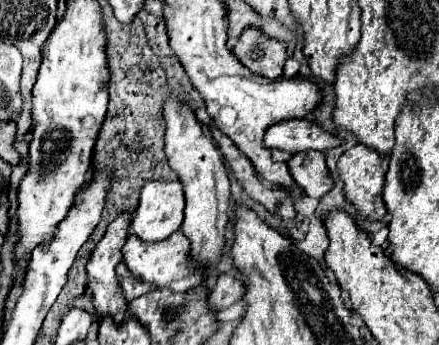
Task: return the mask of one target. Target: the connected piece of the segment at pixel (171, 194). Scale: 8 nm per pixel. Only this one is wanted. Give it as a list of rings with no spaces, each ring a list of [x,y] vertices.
[[[150,180],[140,192],[140,202],[132,218],[132,232],[144,242],[166,240],[184,220],[182,184]]]

